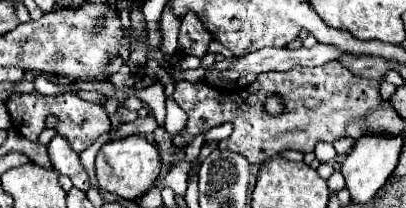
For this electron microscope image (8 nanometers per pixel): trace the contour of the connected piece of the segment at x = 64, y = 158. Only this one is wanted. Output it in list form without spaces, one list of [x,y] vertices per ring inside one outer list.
[[[56,134],[50,140],[48,154],[50,154],[54,170],[68,176],[78,190],[82,190],[82,192],[90,190],[90,180],[88,180],[88,174],[86,174],[86,170],[82,168],[80,160],[78,160],[78,154],[72,152],[72,148],[68,148],[68,142],[60,134]]]

